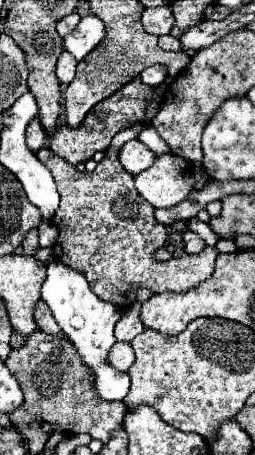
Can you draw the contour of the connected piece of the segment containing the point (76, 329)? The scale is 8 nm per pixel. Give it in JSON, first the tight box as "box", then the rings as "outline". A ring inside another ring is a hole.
{"box":[42,260,130,402],"outline":[[[52,260],[48,264],[48,276],[42,286],[42,300],[50,306],[58,326],[74,342],[76,350],[80,352],[82,362],[88,366],[92,374],[92,382],[94,382],[94,390],[98,398],[106,402],[124,400],[130,388],[130,376],[108,364],[108,352],[116,344],[114,324],[120,320],[122,310],[116,308],[114,304],[102,302],[90,290],[90,284],[86,276],[82,276],[82,272],[74,272],[74,268],[66,268],[66,264],[60,264],[58,260]]]}

